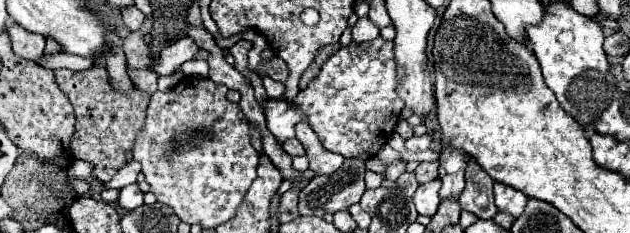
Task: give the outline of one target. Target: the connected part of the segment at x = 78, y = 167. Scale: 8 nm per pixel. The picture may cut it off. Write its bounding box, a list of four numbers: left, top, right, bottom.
[68,160,92,179]

